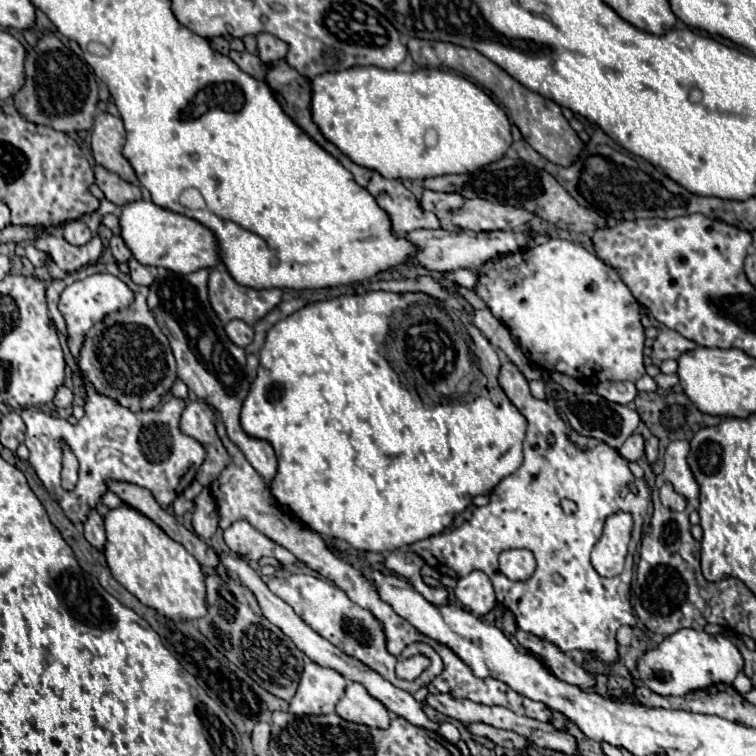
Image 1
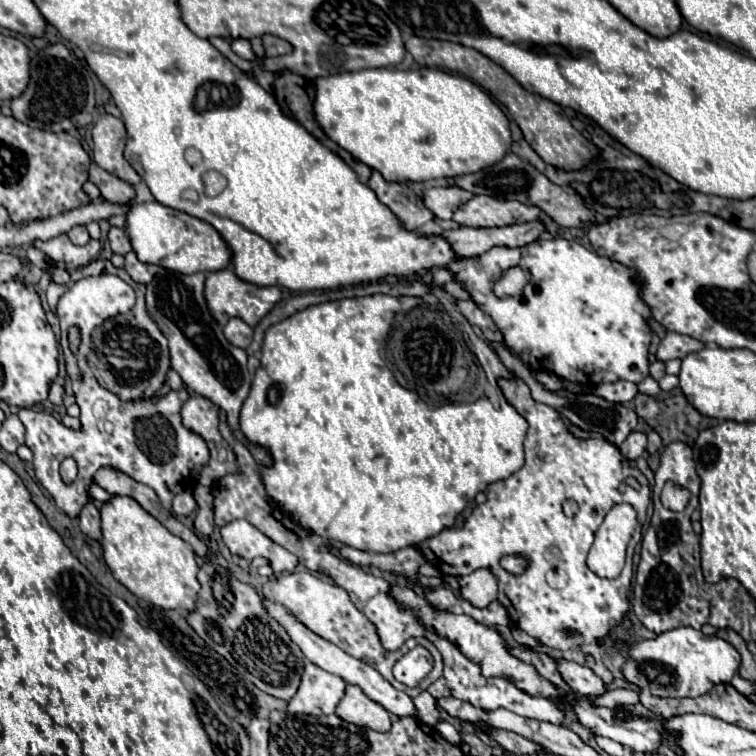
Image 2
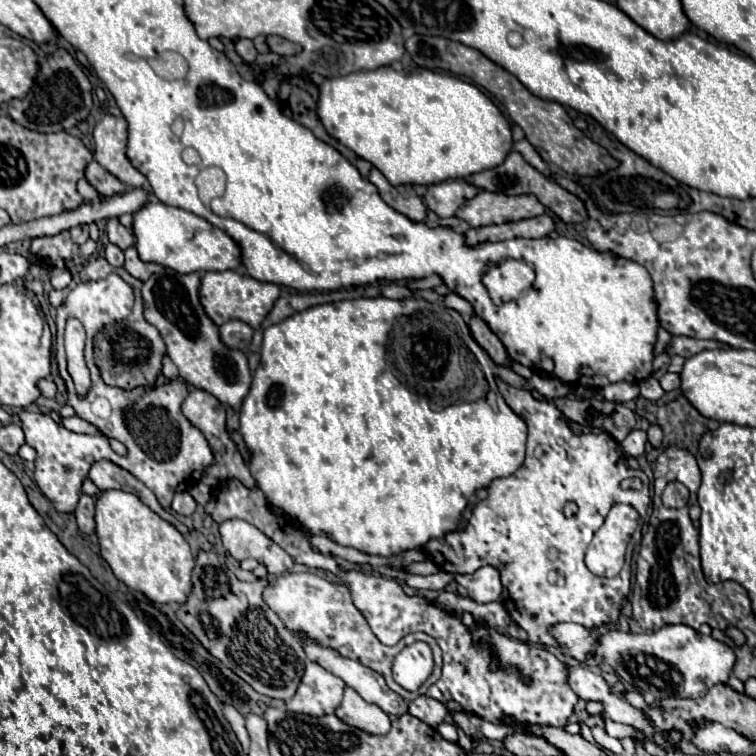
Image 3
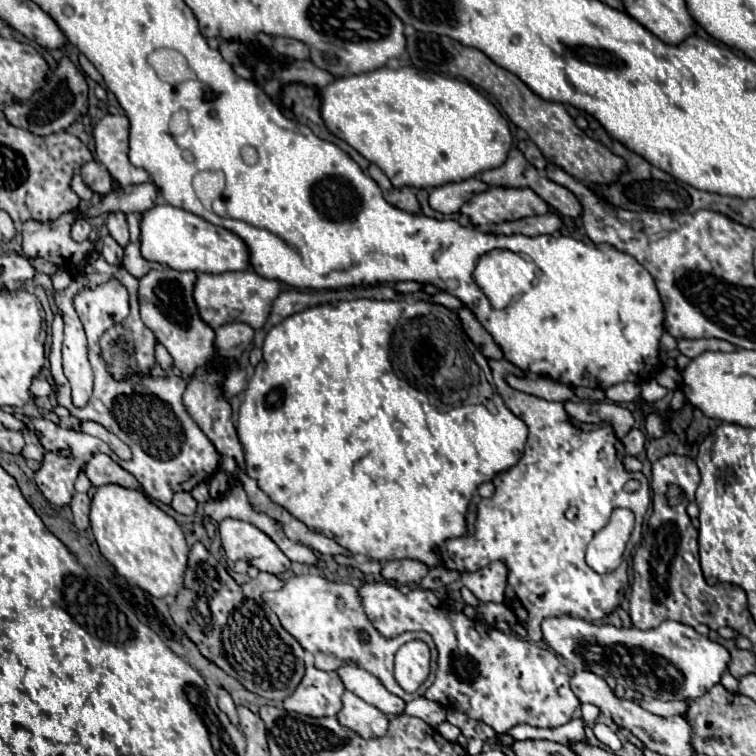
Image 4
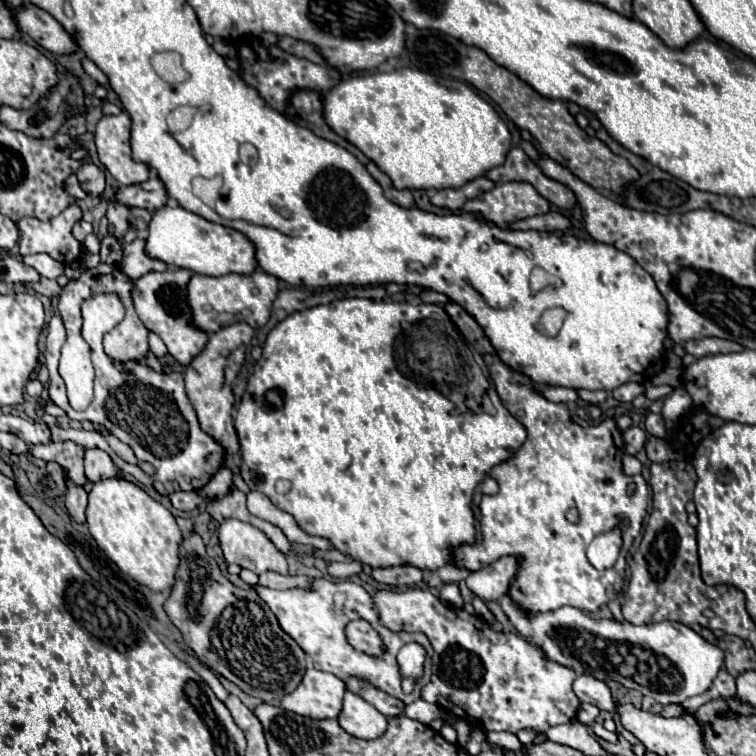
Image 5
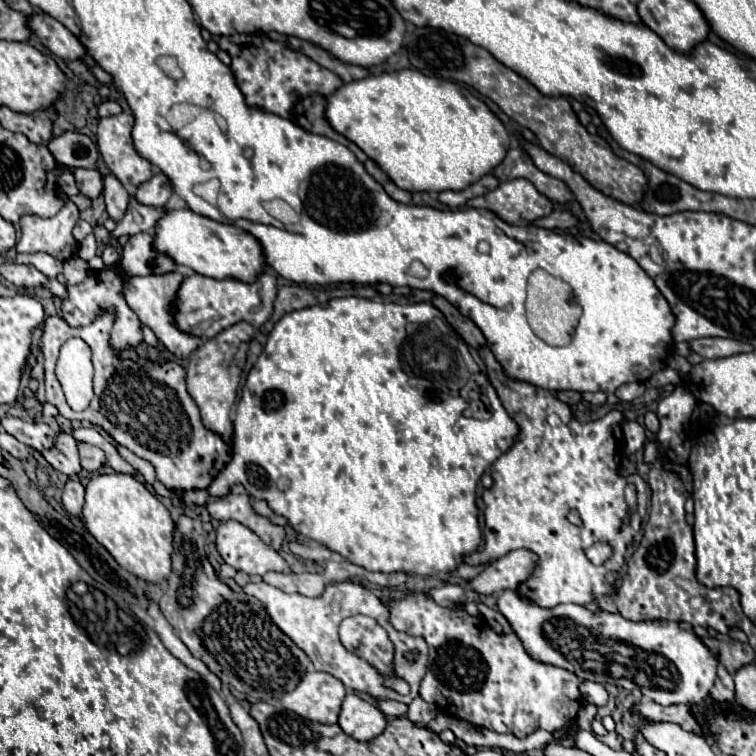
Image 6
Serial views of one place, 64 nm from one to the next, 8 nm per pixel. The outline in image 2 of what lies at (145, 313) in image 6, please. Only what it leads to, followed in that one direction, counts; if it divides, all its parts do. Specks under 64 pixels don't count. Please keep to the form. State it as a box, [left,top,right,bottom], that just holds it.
[146,270,252,442]

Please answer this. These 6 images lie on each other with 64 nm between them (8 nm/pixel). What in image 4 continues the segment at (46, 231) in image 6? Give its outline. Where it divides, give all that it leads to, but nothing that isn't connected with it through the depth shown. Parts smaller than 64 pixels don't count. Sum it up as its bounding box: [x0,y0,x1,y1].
[22,210,92,262]

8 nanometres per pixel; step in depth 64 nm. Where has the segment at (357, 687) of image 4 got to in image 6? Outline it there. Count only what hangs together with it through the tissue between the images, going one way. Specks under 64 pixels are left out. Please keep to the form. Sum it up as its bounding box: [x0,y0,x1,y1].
[378,700,408,716]

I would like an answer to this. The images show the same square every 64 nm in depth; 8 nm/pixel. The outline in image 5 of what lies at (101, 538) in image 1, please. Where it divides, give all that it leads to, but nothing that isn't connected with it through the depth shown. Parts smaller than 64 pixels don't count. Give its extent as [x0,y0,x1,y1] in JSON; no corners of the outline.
[64,484,88,522]

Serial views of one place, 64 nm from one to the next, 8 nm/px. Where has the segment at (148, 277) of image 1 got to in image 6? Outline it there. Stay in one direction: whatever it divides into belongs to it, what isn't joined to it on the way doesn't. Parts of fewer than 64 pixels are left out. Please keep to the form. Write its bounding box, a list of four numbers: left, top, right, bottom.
[120,232,176,276]

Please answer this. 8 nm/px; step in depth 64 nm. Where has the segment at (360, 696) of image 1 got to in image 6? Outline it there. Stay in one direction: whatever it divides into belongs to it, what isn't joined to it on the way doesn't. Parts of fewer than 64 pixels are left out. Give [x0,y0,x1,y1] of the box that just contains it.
[338,692,386,742]

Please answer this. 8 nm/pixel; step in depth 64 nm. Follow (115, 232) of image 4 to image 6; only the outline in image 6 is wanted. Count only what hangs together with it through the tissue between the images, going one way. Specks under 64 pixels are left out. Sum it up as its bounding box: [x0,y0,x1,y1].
[102,174,130,220]

